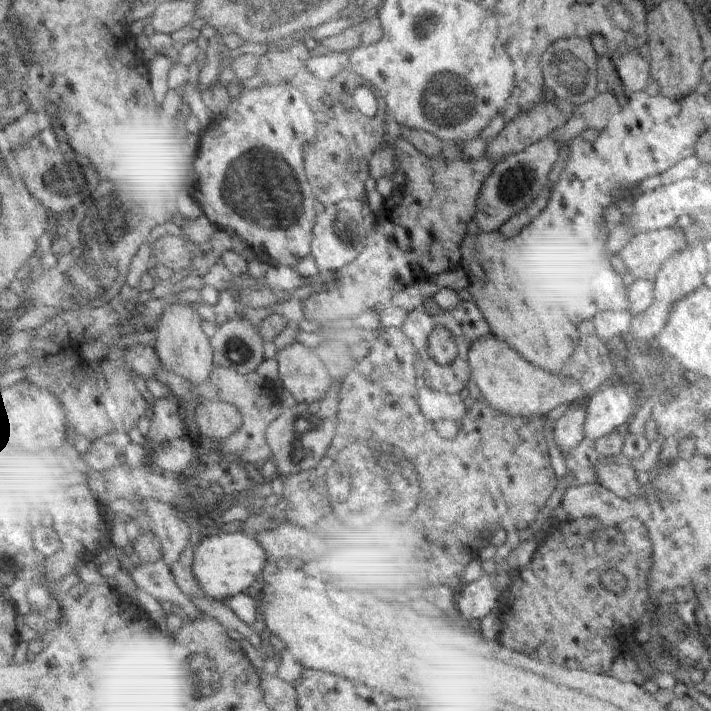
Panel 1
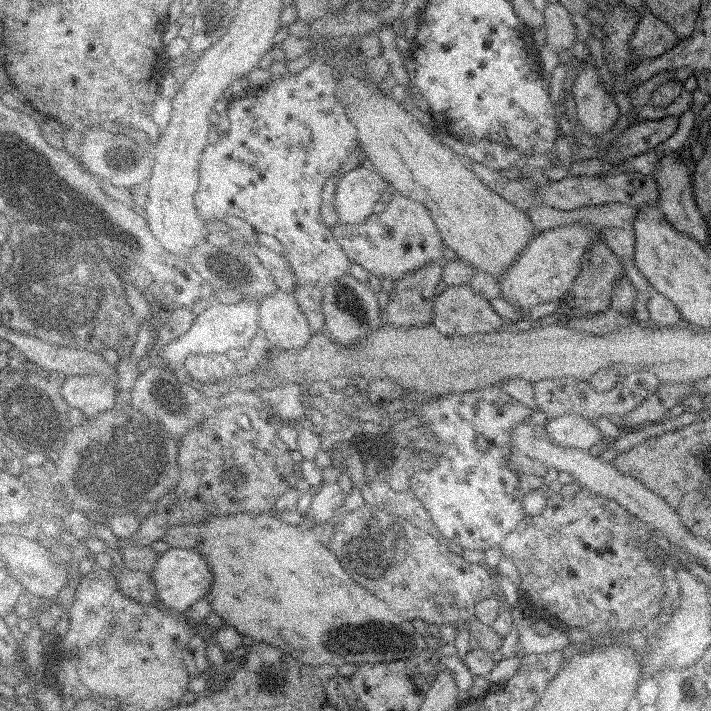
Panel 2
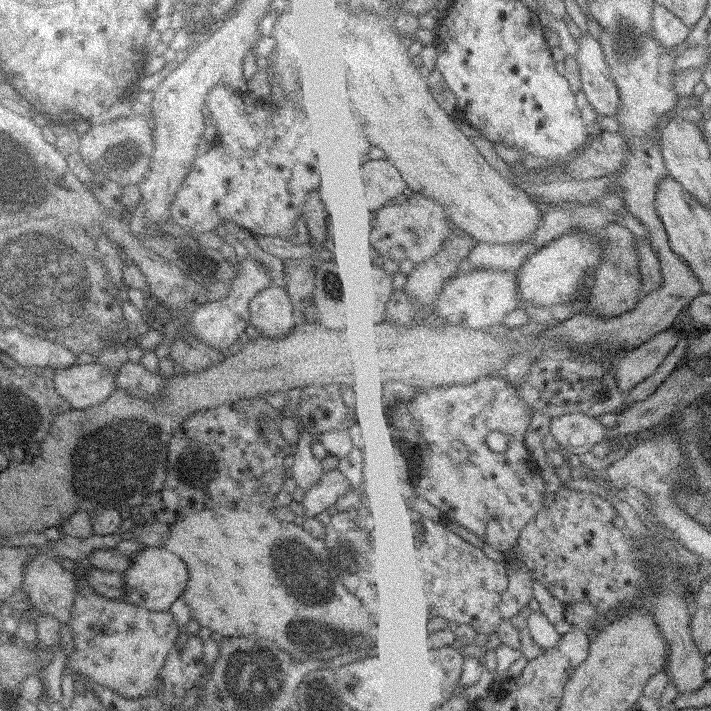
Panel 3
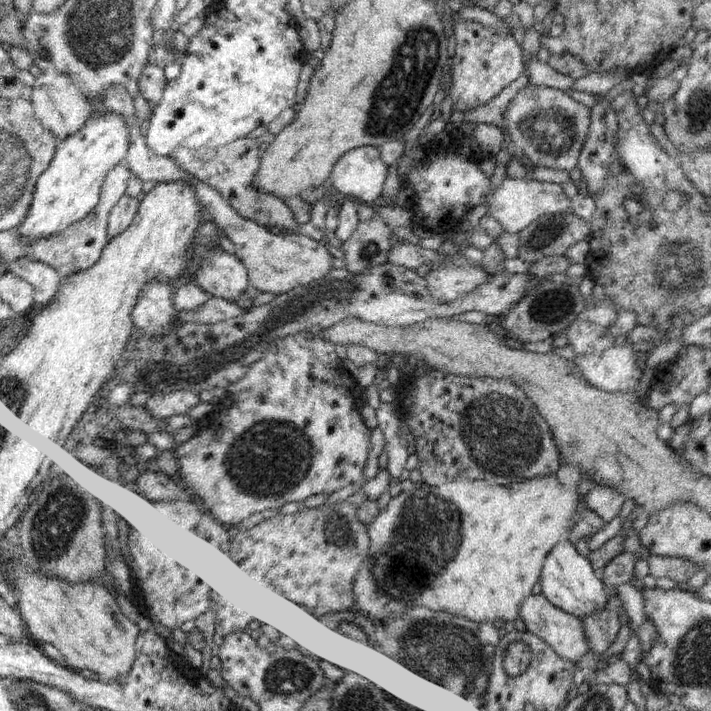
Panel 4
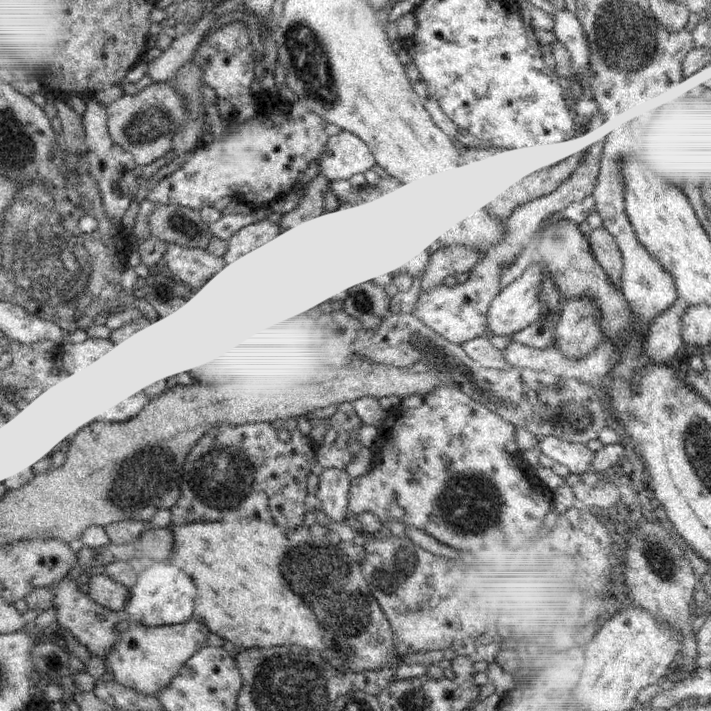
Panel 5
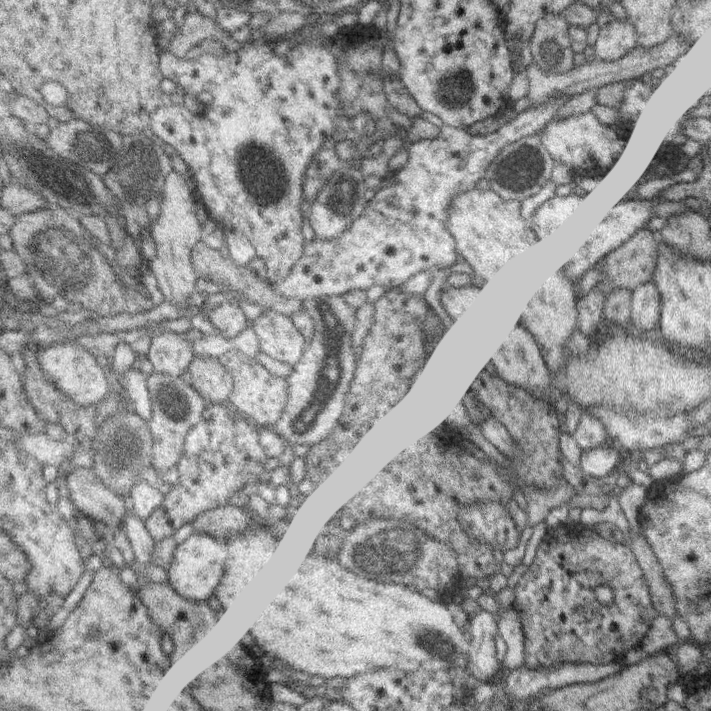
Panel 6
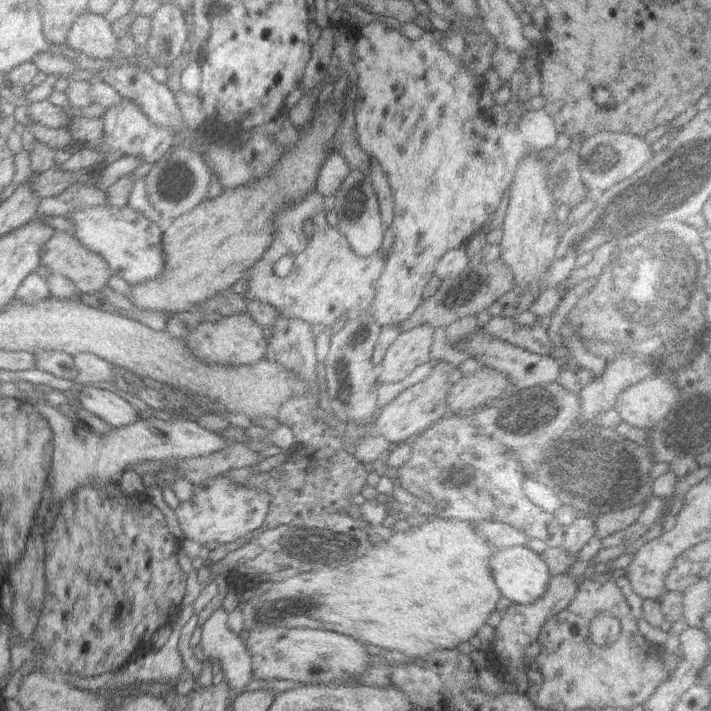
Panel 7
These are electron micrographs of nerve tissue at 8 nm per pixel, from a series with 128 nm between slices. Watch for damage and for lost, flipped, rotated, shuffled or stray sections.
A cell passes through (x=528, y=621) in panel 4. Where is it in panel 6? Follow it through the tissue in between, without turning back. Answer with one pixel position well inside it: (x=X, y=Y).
(x=109, y=662)

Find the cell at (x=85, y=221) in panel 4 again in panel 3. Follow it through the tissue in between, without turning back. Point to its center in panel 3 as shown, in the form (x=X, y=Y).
(x=644, y=72)

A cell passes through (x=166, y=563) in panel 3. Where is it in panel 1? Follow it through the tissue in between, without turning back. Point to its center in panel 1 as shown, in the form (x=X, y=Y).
(x=227, y=565)

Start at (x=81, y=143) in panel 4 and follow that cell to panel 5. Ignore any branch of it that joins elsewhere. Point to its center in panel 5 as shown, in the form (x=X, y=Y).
(x=660, y=214)

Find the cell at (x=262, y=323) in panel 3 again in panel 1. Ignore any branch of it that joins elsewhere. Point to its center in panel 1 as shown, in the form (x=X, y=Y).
(x=303, y=371)

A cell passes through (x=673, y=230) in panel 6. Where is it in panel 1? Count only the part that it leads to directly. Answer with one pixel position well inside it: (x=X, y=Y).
(x=685, y=272)

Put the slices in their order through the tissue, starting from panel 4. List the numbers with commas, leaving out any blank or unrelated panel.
4, 5, 3, 2, 7, 6, 1

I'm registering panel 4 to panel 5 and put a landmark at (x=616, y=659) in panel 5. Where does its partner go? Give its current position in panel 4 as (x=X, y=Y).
(x=107, y=649)

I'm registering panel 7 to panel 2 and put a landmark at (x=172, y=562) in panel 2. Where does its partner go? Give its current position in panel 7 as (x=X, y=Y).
(x=538, y=561)

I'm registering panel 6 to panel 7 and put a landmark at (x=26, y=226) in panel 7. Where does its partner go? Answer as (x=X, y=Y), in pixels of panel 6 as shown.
(x=668, y=228)

